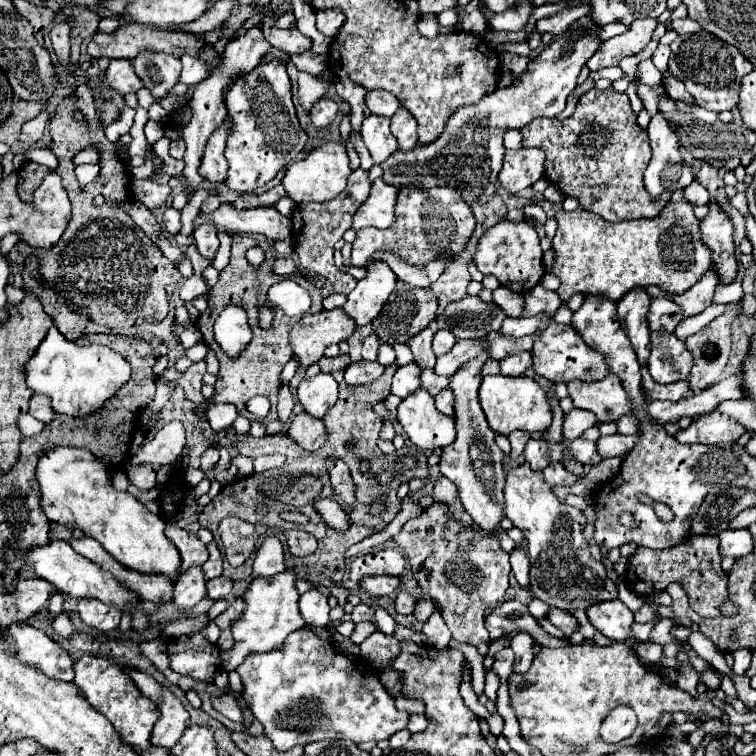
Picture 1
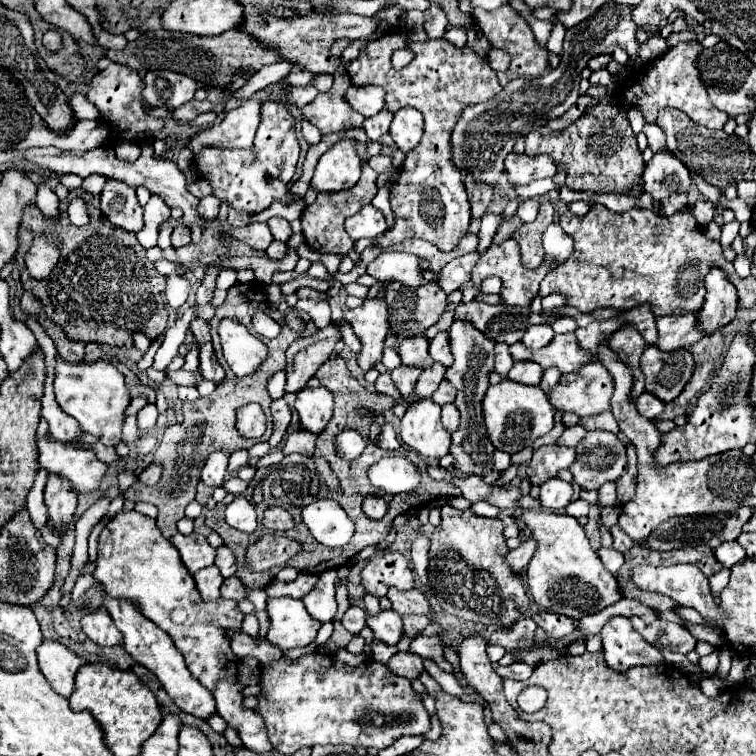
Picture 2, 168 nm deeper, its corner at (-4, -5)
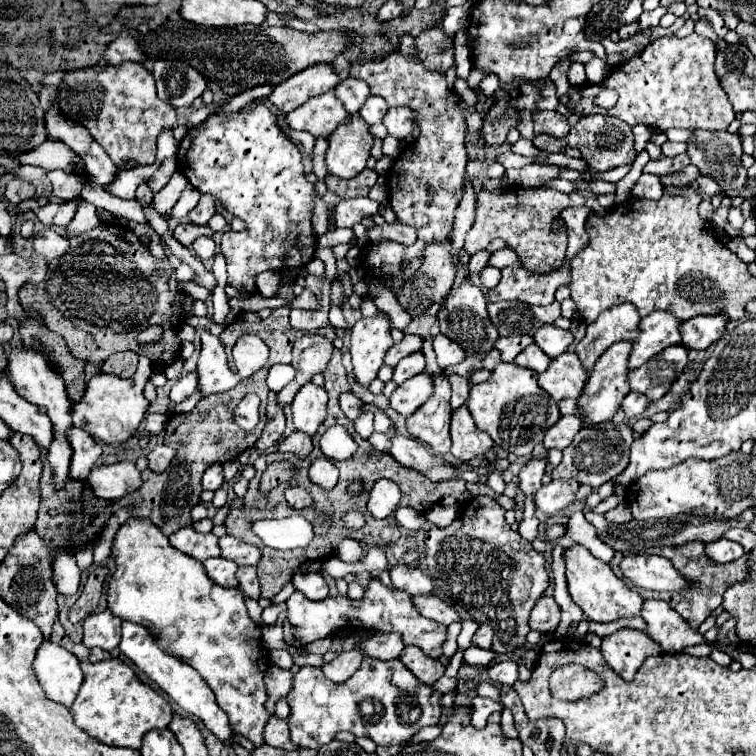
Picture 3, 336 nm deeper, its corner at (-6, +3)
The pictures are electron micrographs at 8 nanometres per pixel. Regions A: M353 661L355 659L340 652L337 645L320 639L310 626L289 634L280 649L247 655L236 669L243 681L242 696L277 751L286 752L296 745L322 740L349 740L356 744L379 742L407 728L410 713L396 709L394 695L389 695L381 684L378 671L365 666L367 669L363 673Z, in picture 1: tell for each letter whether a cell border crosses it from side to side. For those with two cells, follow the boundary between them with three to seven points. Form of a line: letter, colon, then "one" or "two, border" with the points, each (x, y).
A: one

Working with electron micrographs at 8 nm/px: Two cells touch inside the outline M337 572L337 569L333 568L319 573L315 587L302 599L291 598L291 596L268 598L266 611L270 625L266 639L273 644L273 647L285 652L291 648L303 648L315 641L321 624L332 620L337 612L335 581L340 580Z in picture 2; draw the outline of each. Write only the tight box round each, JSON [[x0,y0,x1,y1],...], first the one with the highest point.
[[302,569,340,622],[266,596,322,652]]

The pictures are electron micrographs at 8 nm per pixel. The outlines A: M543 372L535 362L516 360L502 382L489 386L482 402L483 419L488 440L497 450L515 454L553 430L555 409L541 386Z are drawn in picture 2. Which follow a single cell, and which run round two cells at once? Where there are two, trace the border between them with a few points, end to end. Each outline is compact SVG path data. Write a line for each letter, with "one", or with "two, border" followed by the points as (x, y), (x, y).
A: two, border (505, 377), (523, 384), (540, 385)

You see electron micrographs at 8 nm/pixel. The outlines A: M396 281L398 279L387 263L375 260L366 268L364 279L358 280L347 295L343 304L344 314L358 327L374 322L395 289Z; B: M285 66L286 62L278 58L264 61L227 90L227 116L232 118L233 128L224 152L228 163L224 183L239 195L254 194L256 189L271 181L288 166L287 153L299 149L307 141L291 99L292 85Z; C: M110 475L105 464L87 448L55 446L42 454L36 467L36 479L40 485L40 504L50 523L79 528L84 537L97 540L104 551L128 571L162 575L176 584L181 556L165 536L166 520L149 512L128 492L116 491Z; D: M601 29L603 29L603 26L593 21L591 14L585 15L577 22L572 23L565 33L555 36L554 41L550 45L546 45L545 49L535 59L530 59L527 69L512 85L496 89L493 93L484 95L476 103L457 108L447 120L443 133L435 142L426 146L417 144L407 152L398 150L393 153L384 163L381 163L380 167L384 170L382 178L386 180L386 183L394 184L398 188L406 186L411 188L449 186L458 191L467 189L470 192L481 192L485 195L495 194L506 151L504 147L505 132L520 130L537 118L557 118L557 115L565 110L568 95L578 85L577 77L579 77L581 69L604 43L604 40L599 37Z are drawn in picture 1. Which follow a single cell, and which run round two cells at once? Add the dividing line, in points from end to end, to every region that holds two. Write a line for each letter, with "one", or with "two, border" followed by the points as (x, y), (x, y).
A: one
B: one
C: one
D: one

